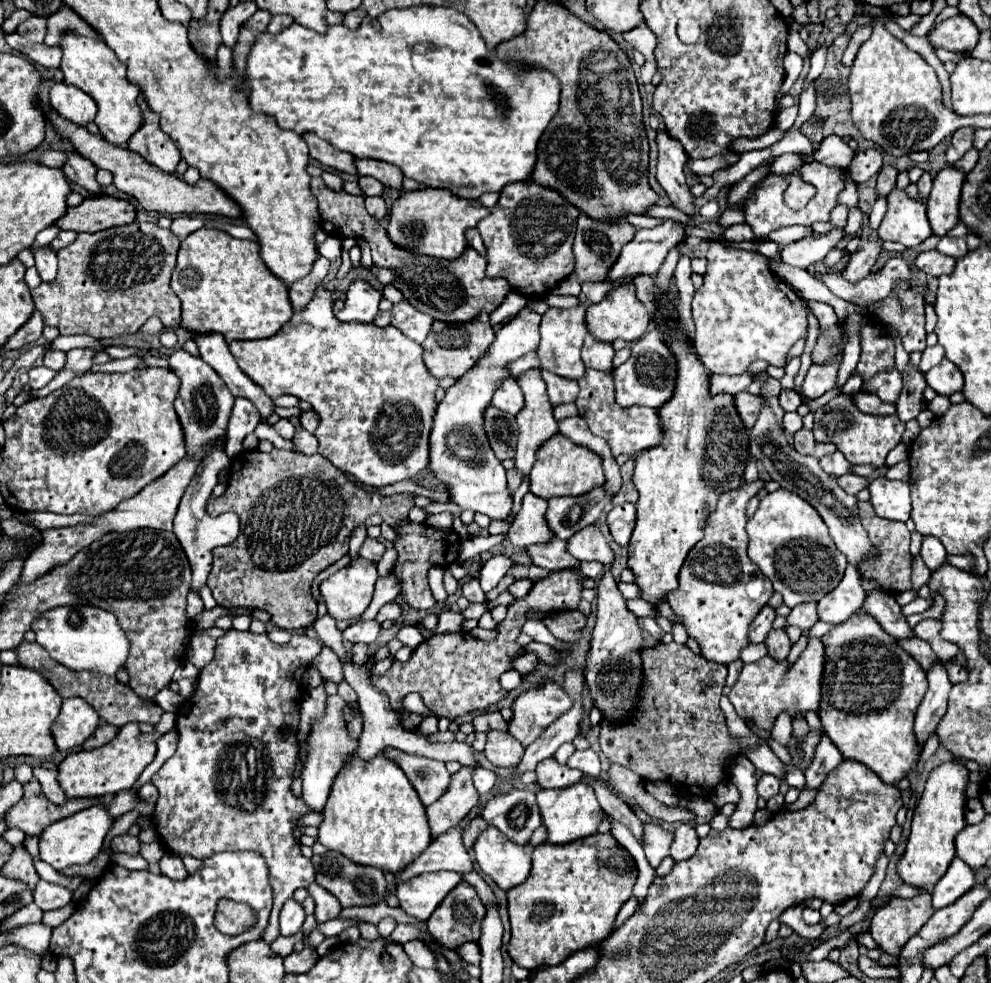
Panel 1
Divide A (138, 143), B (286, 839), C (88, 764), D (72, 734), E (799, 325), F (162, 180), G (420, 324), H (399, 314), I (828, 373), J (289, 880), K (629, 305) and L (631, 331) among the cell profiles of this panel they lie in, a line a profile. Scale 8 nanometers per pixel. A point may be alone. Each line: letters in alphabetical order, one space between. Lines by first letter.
A
B J
C
D
E
F
G H
I
K L

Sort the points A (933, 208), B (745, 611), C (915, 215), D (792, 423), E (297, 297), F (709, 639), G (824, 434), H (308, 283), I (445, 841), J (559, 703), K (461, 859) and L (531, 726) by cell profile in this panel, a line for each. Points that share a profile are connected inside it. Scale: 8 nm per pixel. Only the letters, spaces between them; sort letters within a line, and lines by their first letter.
A
B F
C
D
E H
G
I K
J L

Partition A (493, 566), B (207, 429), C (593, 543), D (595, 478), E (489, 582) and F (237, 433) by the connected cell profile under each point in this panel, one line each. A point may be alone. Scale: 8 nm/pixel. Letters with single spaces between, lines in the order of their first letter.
A E
B
C
D
F

